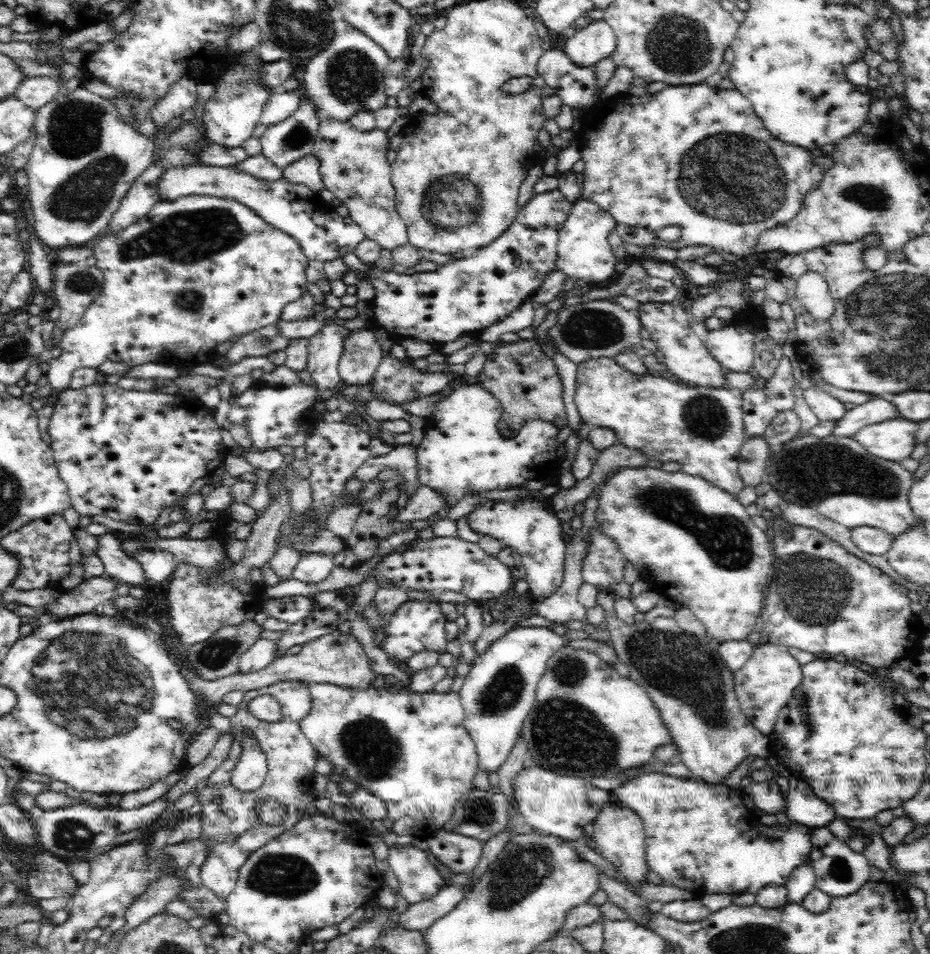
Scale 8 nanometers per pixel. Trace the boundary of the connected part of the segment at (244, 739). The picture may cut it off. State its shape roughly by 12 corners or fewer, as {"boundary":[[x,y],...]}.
{"boundary":[[248,729],[231,771],[236,787],[257,790],[267,778],[267,755]]}

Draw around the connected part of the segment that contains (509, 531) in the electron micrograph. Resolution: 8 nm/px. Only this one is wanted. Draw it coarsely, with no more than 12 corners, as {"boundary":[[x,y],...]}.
{"boundary":[[486,500],[469,525],[520,554],[541,602],[563,582],[566,528],[545,500]]}

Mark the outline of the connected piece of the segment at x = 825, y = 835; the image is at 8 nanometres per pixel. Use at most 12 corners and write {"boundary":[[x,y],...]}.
{"boundary":[[827,827],[810,830],[815,887],[846,897],[869,881],[870,863]]}

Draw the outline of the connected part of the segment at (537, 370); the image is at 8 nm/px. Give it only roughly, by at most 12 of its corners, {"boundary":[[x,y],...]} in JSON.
{"boundary":[[532,339],[502,345],[479,374],[503,408],[498,432],[568,426],[555,362]]}

